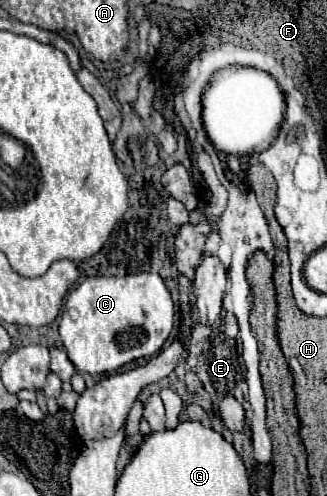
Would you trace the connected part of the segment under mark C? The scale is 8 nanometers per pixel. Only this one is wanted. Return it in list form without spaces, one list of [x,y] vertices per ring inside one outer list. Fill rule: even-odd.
[[[141,272],[127,274],[123,278],[85,278],[77,288],[71,290],[65,302],[59,334],[69,354],[69,360],[79,372],[87,372],[93,376],[115,372],[123,364],[153,356],[163,348],[173,330],[173,308],[173,298],[159,274]],[[131,328],[139,328],[145,338],[139,340],[135,346],[123,346],[119,338]]]

